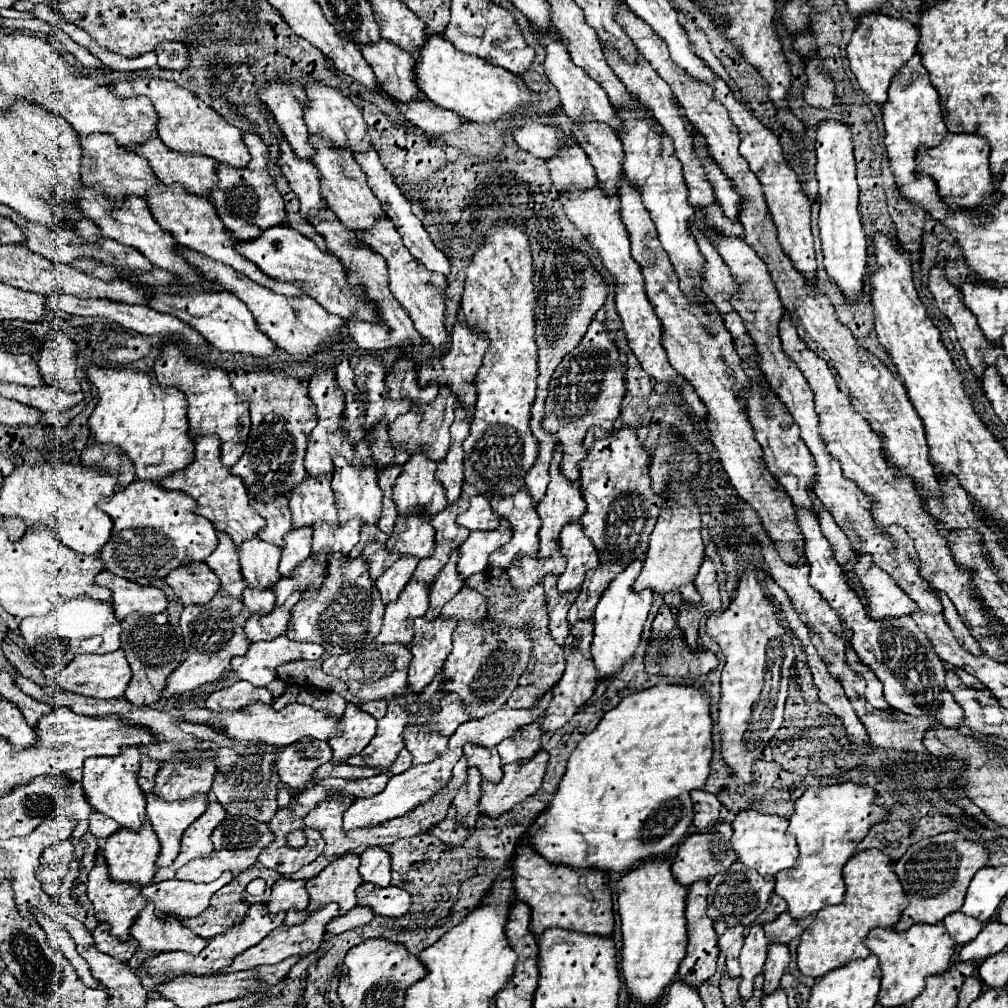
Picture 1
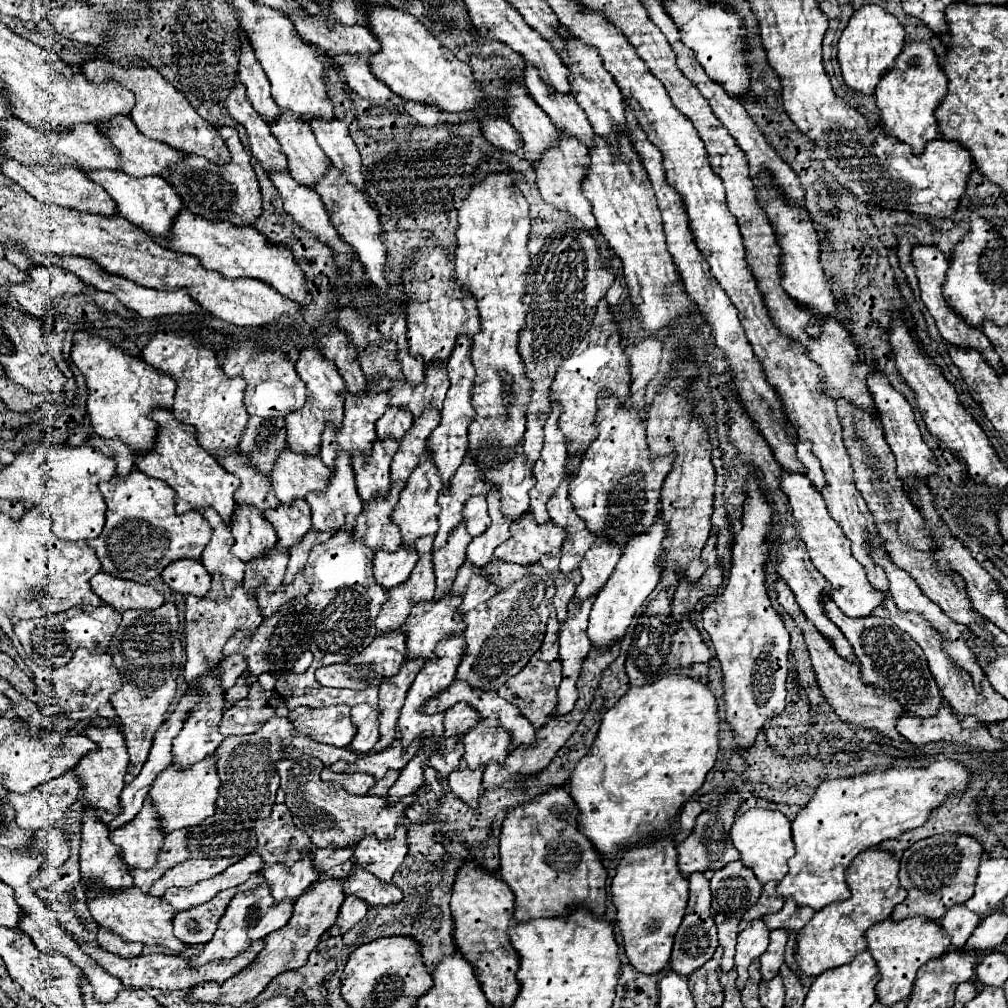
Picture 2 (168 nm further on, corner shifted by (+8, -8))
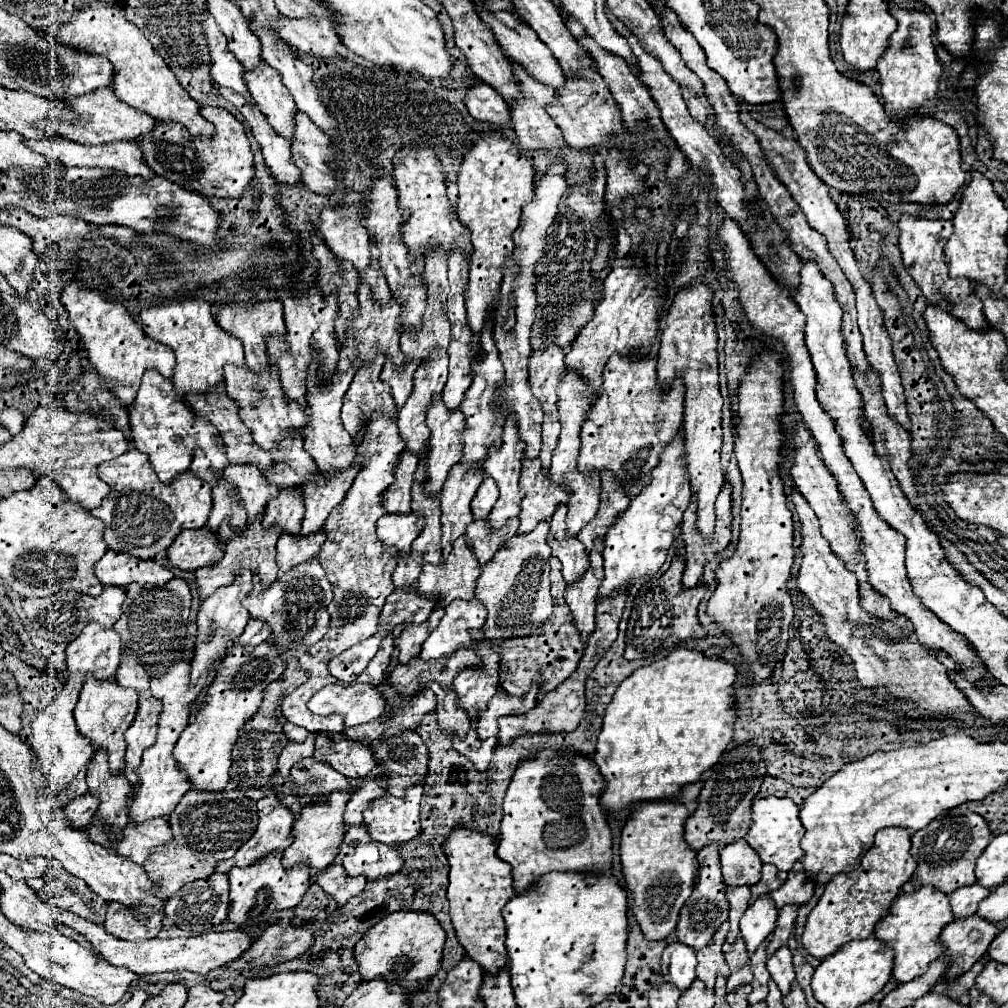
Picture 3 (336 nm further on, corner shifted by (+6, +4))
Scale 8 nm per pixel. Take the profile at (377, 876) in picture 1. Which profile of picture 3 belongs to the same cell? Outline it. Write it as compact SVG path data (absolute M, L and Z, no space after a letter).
M411 785L405 797L383 795L365 809L365 829L373 841L403 845L419 835L419 801L423 785Z

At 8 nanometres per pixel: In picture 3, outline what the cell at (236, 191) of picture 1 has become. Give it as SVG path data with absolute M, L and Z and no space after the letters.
M205 105L201 107L201 115L215 125L217 133L213 137L191 137L183 125L163 121L155 125L153 133L147 133L147 137L139 139L139 147L143 149L147 163L157 175L177 183L187 191L219 199L241 197L255 177L253 153L243 125L221 107Z

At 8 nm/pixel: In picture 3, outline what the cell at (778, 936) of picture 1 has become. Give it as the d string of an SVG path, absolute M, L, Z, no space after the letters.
M795 863L793 869L789 871L789 877L783 887L771 893L771 899L775 901L777 909L783 905L803 905L813 897L813 881L809 881L807 873L803 873L803 865Z

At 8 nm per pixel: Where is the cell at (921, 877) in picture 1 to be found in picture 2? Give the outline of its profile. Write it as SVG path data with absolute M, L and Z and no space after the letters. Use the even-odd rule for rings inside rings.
M943 833L933 835L923 841L913 843L901 855L899 881L907 889L907 899L893 909L891 919L903 921L909 917L923 915L927 919L941 919L951 905L965 903L973 895L977 867L983 857L983 843L969 835L959 833ZM909 871L909 877L907 877Z

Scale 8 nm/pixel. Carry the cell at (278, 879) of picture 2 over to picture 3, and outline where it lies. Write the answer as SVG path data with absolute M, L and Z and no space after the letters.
M345 789L345 791L333 791L329 801L323 805L307 805L301 811L301 819L295 821L291 835L293 835L293 843L289 849L283 851L283 859L281 863L285 867L293 867L297 863L307 863L313 871L325 871L333 859L339 853L339 845L343 839L343 811L347 801L351 799L351 791L353 789Z

